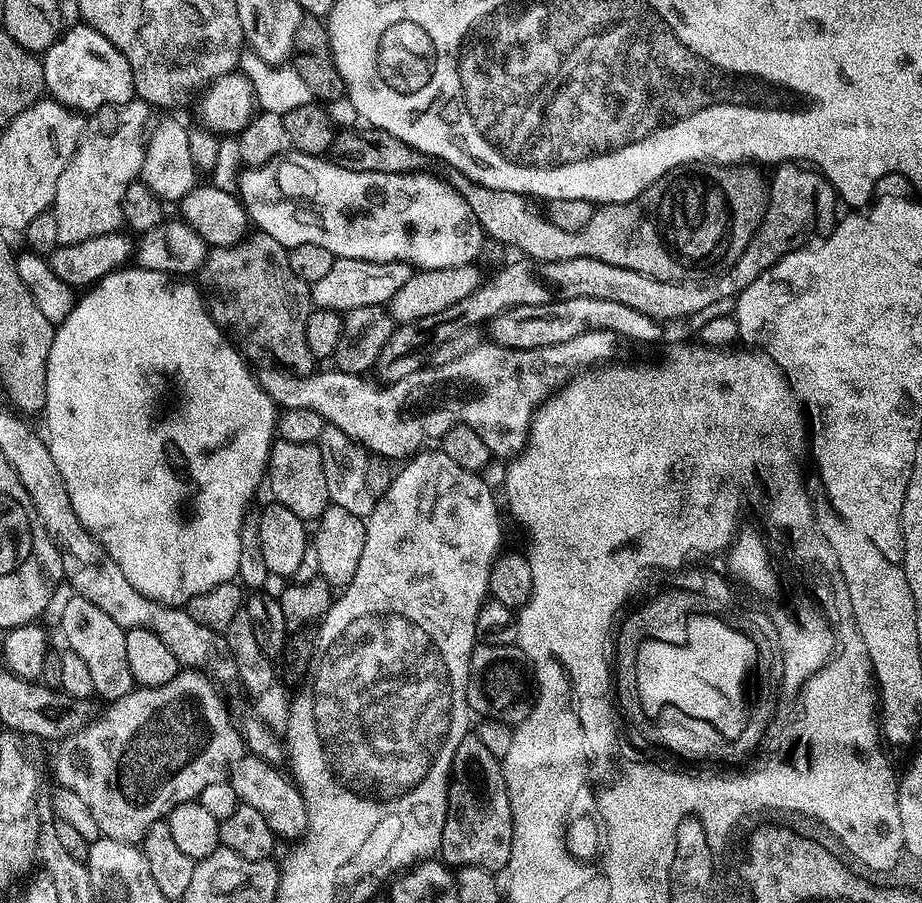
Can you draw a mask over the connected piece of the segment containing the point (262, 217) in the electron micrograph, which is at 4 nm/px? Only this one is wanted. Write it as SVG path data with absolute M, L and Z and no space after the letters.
M293 151L291 153L292 160L289 158L277 158L266 162L259 166L248 166L243 170L240 176L240 188L238 187L238 195L241 204L249 214L254 214L254 220L260 224L264 224L263 231L268 234L281 234L282 243L285 248L291 250L302 246L303 244L313 244L314 246L326 246L326 250L330 250L330 254L339 259L354 258L355 260L373 260L374 262L390 262L391 260L402 260L409 265L415 266L417 269L423 270L442 270L443 268L453 268L454 266L466 266L467 264L476 264L479 261L480 251L484 248L486 237L482 226L478 222L478 218L474 218L474 210L470 210L470 206L466 206L466 198L462 198L460 194L455 192L451 183L438 180L434 176L430 176L429 171L422 172L403 172L402 174L382 174L381 172L359 172L358 170L346 170L342 166L338 166L335 162L328 158L319 156L307 156L304 152Z

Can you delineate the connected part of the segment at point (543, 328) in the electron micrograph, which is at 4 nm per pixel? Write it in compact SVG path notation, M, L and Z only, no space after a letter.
M566 298L546 302L542 306L514 306L490 321L491 328L491 339L504 348L534 350L558 346L558 342L570 342L570 338L578 338L578 334L590 330L615 332L617 337L623 339L625 336L628 340L652 344L663 334L665 325L650 318L650 314L642 314L642 310L634 310L623 302L609 302L603 298Z

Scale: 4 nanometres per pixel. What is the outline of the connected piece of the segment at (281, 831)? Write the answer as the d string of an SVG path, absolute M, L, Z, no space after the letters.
M246 754L232 767L230 783L237 801L254 806L254 810L258 810L258 814L266 818L270 830L275 832L277 837L284 839L285 836L288 840L299 841L302 834L308 830L308 811L303 793L288 776L287 778L275 765L268 764L257 756Z

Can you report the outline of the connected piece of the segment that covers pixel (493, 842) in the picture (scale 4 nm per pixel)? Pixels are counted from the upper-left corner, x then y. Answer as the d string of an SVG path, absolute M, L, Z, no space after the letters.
M466 735L454 753L439 855L449 866L482 866L496 874L507 869L511 849L512 811L501 761L486 750L482 738Z

